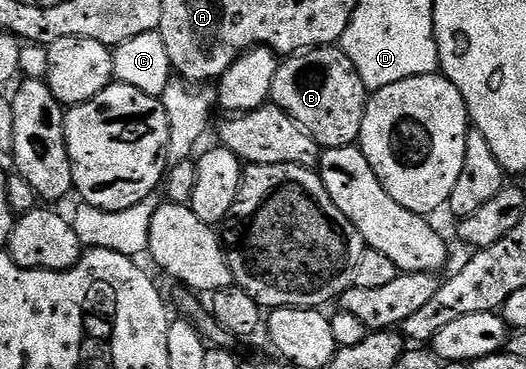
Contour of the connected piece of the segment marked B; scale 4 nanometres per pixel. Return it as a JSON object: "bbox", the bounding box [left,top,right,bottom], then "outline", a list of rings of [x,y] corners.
{"bbox":[271,45,370,149],"outline":[[[336,45],[289,55],[281,62],[278,73],[274,73],[271,102],[306,129],[321,149],[350,147],[359,140],[369,98],[370,92],[362,77],[358,77],[354,61]]]}

